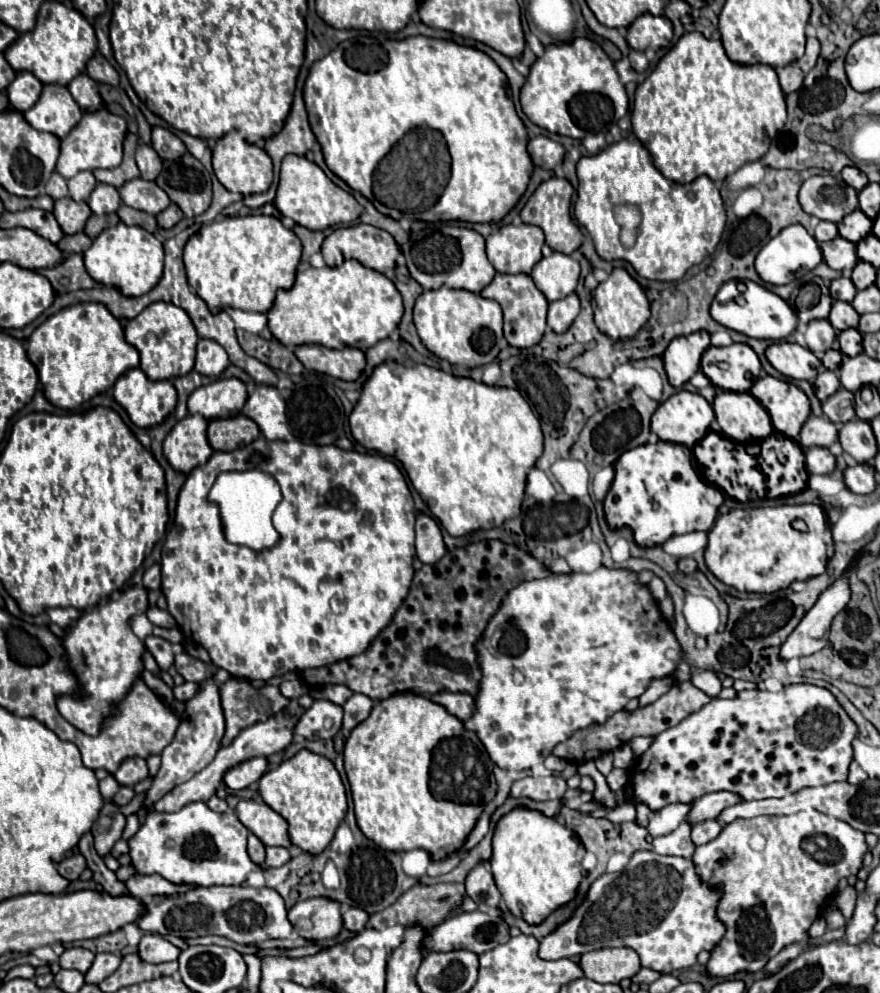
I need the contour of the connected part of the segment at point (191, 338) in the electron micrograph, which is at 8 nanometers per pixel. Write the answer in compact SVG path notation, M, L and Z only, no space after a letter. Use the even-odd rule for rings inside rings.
M153 302L139 316L127 322L125 340L133 344L141 354L141 370L151 380L171 380L193 370L197 332L183 308L169 302Z

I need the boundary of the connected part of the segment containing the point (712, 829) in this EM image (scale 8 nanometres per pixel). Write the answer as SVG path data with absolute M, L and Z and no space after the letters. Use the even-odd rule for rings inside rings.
M703 820L703 822L693 824L691 838L693 838L693 842L699 846L699 844L705 844L705 842L717 838L719 832L721 832L721 824L719 824L717 820Z

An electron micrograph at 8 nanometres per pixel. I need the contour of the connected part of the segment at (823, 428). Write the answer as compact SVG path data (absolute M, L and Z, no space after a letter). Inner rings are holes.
M809 416L809 420L803 424L799 434L801 448L813 448L813 446L831 446L837 440L837 426L819 416Z

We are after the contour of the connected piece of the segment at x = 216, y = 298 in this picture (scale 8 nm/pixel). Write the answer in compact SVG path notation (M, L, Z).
M263 214L223 216L221 220L201 226L199 232L189 238L183 250L183 262L189 284L209 304L211 312L219 312L225 306L251 310L251 312L267 312L273 306L277 290L293 286L299 260L301 260L301 242L297 240L297 234L285 228L279 218L263 216Z

